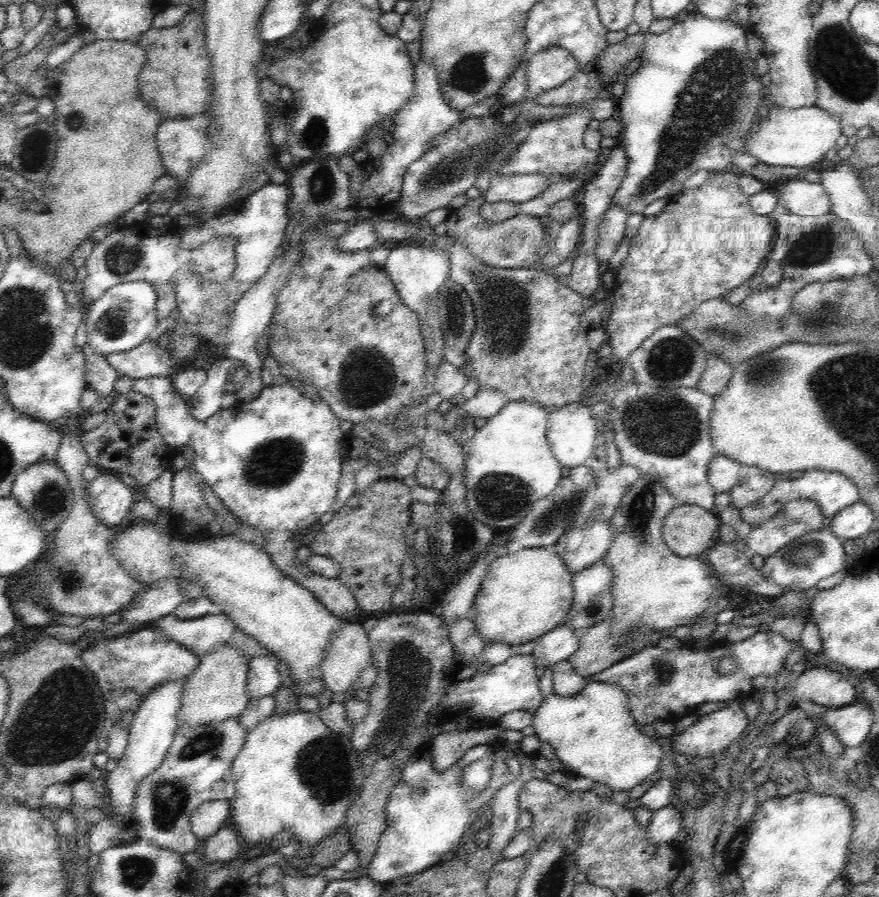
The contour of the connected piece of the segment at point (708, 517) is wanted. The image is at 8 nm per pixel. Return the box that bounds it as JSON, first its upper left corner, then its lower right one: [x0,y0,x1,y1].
[663,504,722,557]

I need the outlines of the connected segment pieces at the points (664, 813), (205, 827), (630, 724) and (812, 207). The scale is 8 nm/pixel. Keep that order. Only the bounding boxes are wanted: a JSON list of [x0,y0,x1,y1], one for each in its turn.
[[646,804,683,844],[191,800,231,842],[531,682,662,790],[778,180,831,216]]

